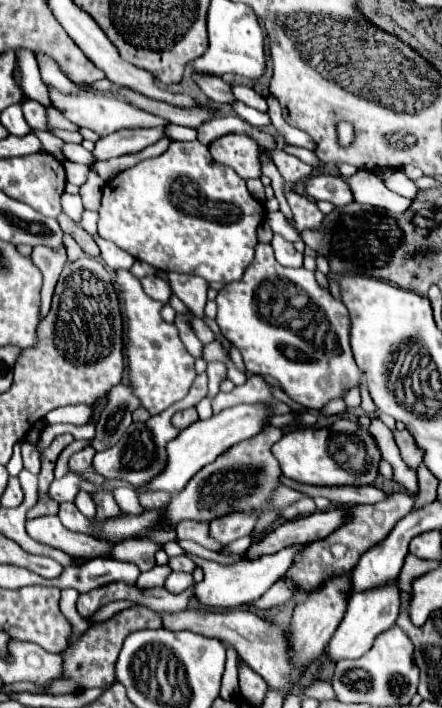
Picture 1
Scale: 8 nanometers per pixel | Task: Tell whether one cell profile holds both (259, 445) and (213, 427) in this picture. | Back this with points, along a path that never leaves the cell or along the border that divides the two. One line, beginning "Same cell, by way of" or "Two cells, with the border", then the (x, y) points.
Two cells, with the border (192, 478), (204, 466), (214, 462), (222, 452), (231, 448), (234, 444), (242, 442), (242, 440), (254, 437), (265, 427)

